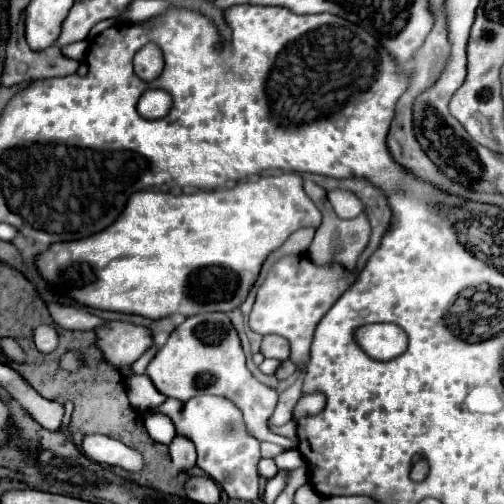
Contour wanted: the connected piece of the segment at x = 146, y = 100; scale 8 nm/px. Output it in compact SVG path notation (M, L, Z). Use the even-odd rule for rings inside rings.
M154 90L154 96L144 94L140 100L140 114L148 120L166 116L170 112L170 108L172 108L172 98L164 90Z

